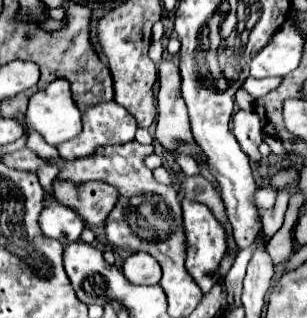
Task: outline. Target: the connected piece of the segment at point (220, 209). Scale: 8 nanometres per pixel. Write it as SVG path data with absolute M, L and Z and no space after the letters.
M190 176L182 182L178 194L180 194L180 200L188 198L188 200L196 200L200 204L206 204L220 222L226 222L224 202L222 202L222 198L218 196L218 192L212 188L212 184L208 180L204 180L200 176Z

